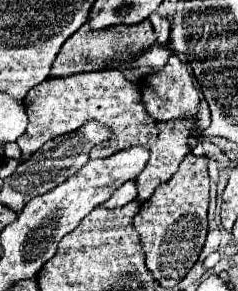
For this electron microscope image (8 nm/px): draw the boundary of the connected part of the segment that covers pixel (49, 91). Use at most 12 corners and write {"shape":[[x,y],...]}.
{"shape":[[115,69],[45,79],[25,95],[23,159],[89,121],[106,158],[149,149],[141,203],[191,153],[197,125],[157,123]]}

